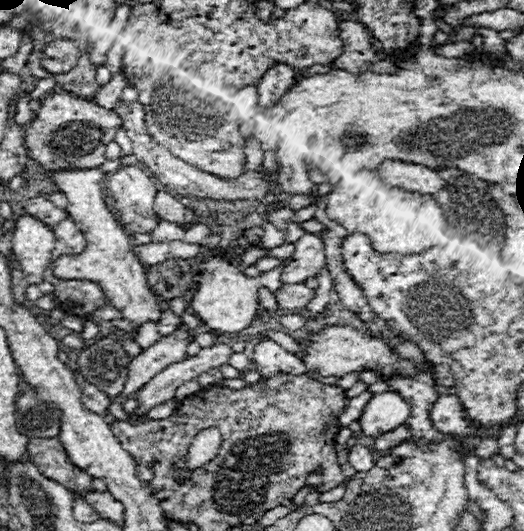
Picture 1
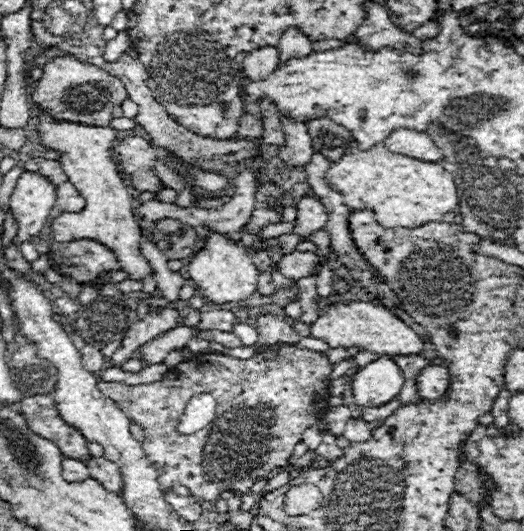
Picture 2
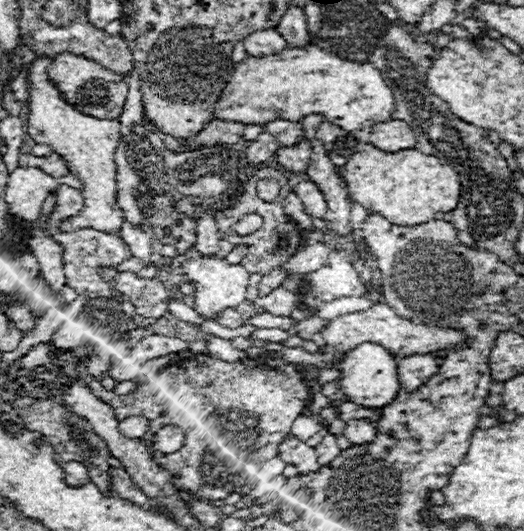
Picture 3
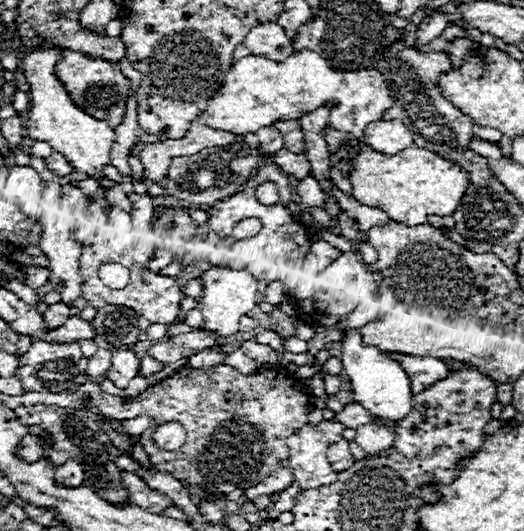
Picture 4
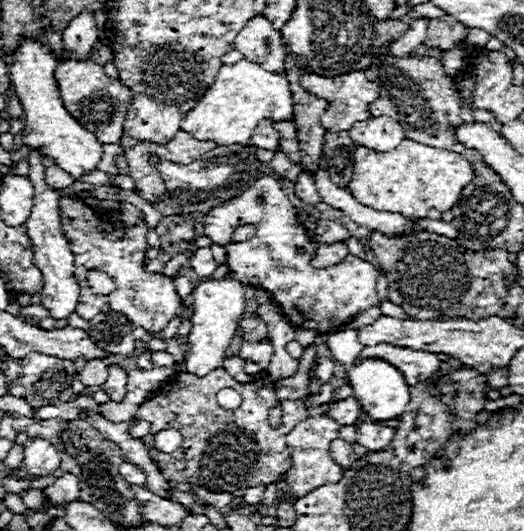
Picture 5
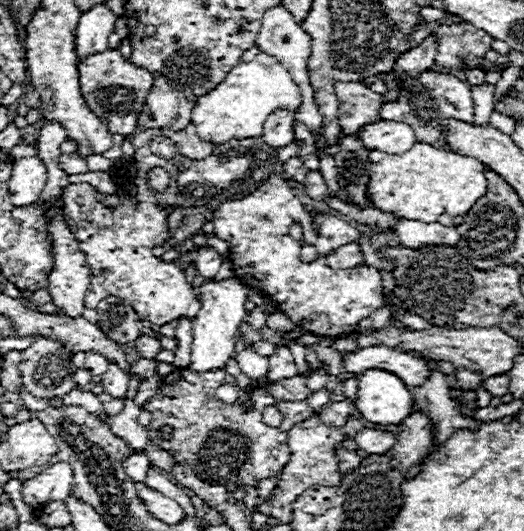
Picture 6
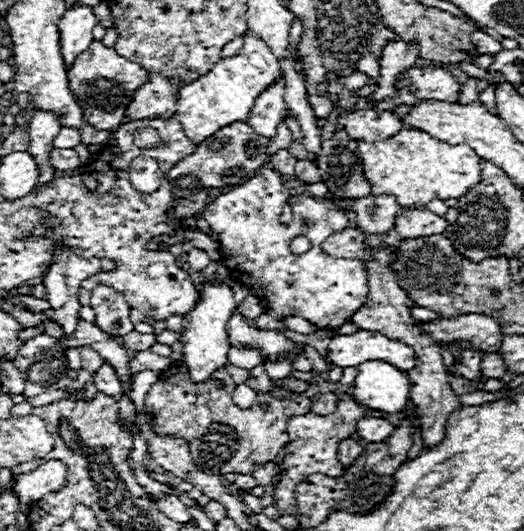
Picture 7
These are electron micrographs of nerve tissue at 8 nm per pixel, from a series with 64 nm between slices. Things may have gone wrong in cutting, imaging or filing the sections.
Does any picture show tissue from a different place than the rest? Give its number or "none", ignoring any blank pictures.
none

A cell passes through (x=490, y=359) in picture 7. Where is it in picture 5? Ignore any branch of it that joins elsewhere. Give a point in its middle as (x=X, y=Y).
(x=497, y=380)

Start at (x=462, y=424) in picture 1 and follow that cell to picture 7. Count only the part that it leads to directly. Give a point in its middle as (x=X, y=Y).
(x=346, y=350)

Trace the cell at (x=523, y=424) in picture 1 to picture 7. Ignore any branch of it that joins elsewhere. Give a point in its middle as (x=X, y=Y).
(x=522, y=354)

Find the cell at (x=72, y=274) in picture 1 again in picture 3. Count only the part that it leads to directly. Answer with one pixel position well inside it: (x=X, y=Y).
(x=87, y=145)

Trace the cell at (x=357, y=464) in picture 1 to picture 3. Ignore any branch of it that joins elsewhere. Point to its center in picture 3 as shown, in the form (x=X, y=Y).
(x=361, y=432)

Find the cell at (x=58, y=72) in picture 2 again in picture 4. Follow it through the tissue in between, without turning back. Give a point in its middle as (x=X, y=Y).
(x=100, y=88)

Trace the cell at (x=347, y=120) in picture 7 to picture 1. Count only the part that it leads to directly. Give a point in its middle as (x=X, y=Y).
(x=416, y=178)

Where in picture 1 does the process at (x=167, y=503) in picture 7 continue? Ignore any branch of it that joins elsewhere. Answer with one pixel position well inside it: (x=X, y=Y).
(x=105, y=505)

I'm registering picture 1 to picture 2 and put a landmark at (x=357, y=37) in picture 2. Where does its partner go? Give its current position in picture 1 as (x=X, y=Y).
(x=342, y=62)

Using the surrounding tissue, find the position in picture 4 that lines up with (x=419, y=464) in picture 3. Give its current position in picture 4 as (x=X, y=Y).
(x=429, y=470)

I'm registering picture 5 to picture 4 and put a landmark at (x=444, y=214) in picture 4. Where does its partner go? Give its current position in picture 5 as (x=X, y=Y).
(x=440, y=209)

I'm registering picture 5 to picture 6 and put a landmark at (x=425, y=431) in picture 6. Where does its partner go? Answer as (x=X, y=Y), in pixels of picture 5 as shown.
(x=427, y=425)

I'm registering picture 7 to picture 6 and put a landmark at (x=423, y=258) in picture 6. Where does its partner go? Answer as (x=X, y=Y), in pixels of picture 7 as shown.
(x=414, y=245)

